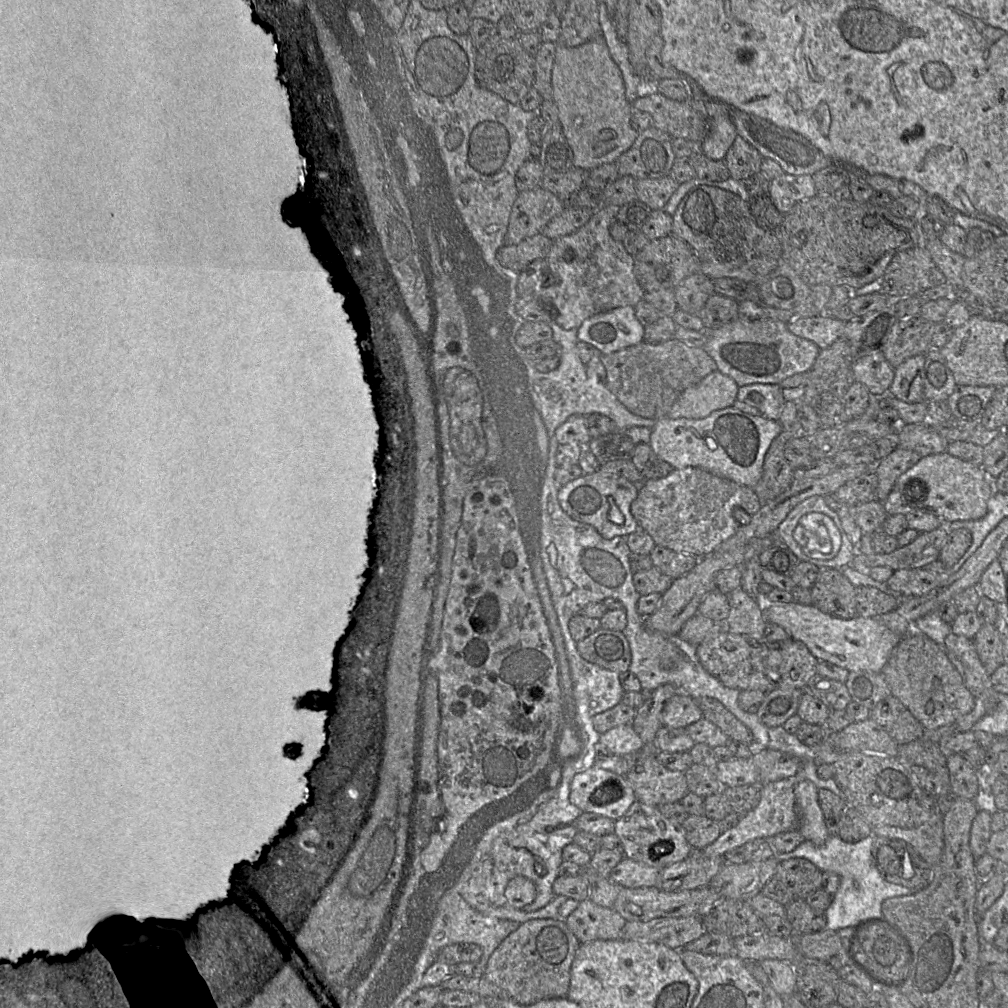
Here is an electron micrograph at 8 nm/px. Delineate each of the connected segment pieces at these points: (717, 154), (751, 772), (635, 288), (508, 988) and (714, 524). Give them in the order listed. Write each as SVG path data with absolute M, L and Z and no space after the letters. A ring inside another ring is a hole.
M729 116L711 118L709 132L701 142L702 153L711 160L723 160L737 136Z
M733 758L717 762L712 770L722 787L759 784L758 773L751 759Z
M600 206L577 231L552 242L546 257L551 284L539 287L535 297L564 330L579 328L584 320L598 313L624 306L635 307L644 297L645 292L634 274L634 256L626 251L622 242L610 235L617 209L615 206Z
M530 919L521 923L493 951L483 976L523 1007L541 1000L566 997L571 965L580 944L565 919Z
M686 467L674 469L664 478L646 480L636 499L631 503L630 511L639 524L639 530L649 534L656 545L702 558L713 553L741 526L733 517L735 507L741 507L752 517L760 509L761 503L751 487L737 484L701 468Z

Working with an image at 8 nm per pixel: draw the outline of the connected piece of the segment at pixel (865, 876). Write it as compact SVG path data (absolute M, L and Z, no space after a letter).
M872 834L856 843L847 843L838 835L829 836L824 844L816 845L805 840L791 852L774 853L774 858L781 862L790 858L805 858L817 866L822 872L830 871L839 875L840 886L832 897L830 906L825 910L826 929L838 931L852 927L859 920L882 916L882 903L891 897L905 896L919 890L891 883L885 879L873 860L872 846L875 836Z

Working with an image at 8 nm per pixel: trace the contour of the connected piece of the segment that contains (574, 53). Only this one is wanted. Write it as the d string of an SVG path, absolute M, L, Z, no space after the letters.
M602 35L577 47L566 47L560 41L555 44L552 101L558 108L563 133L572 149L574 167L591 170L614 163L632 146L638 135L631 126L634 110L626 99L621 71Z

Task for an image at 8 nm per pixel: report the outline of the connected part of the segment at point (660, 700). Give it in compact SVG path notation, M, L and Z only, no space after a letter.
M664 684L655 689L650 699L644 701L636 710L632 726L641 738L644 748L640 752L655 754L657 747L655 737L662 725L661 713L664 705L678 691L672 684Z

